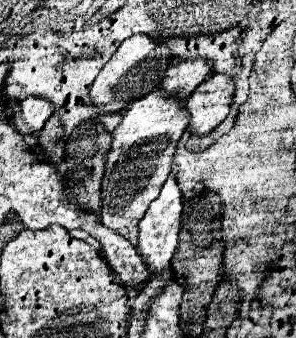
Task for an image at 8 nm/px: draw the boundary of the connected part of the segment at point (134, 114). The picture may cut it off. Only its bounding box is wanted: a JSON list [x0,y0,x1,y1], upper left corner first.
[100,90,186,240]

